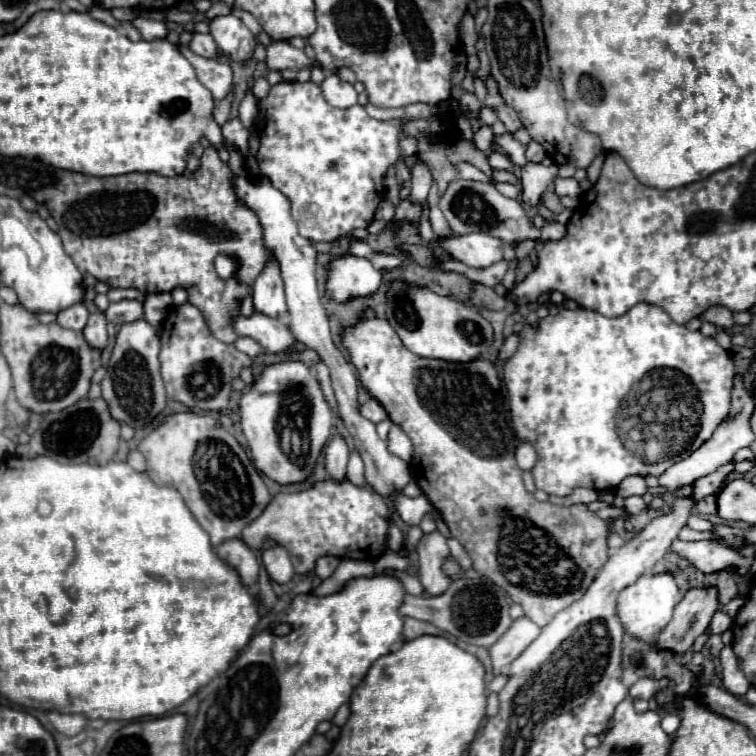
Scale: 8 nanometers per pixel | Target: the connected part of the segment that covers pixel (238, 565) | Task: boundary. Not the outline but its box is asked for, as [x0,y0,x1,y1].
[215,538,259,588]

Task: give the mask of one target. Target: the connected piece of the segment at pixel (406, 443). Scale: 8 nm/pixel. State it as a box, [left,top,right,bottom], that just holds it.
[387,426,413,460]

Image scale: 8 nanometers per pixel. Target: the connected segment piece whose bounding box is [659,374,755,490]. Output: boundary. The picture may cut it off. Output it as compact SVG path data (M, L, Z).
M735 374L735 384L733 384L733 390L731 390L731 412L729 416L723 420L723 424L719 424L719 428L713 432L713 436L701 444L691 456L671 464L661 476L659 476L659 484L665 486L667 490L677 490L677 488L683 488L683 486L689 486L691 482L695 482L697 478L701 476L707 476L711 472L715 472L717 468L733 462L733 456L739 448L745 448L745 446L751 446L755 442L755 434L749 426L749 420L751 420L751 414L755 410L755 402L751 396L747 396L747 390L744 388L744 381L742 374Z

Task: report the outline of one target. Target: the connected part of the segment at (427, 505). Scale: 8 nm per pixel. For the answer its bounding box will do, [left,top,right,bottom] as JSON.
[395,494,433,526]

